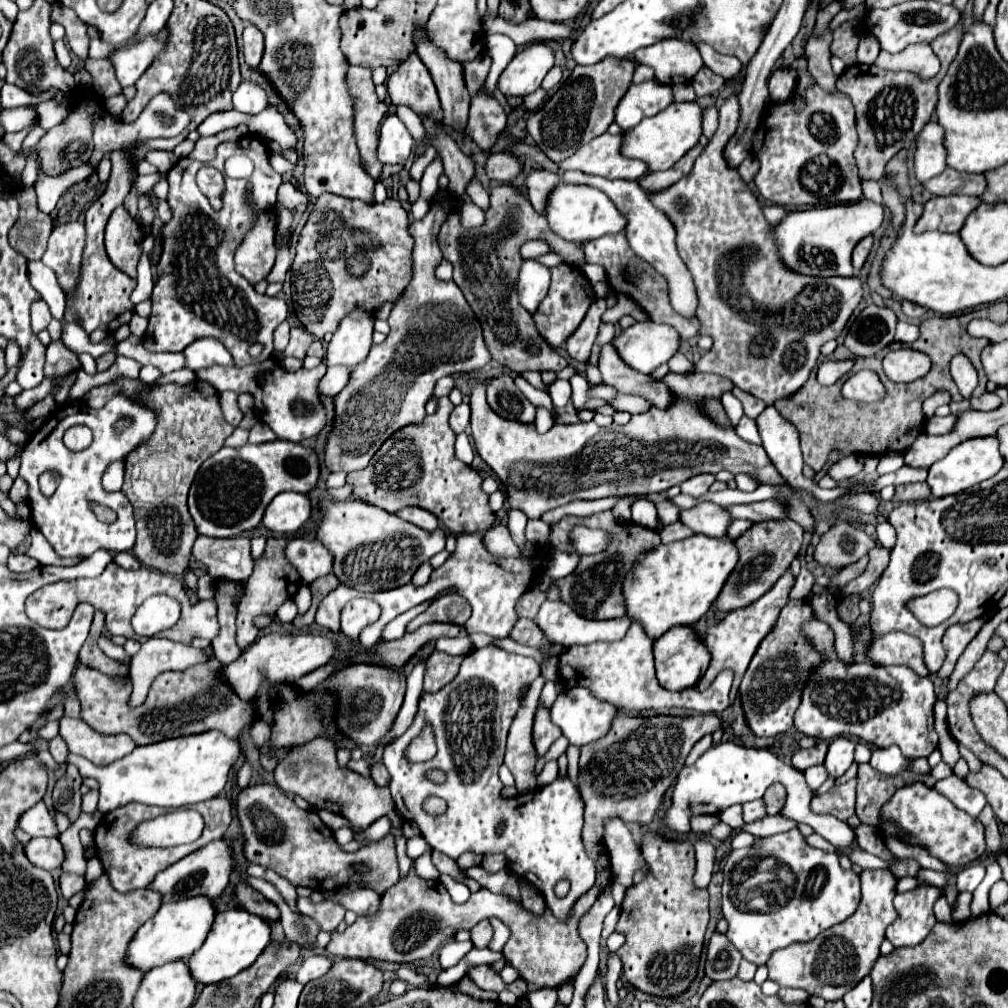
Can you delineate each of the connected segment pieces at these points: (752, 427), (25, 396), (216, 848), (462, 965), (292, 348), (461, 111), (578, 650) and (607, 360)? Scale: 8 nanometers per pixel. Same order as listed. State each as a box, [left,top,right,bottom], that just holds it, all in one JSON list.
[[737,417,761,445],[15,379,53,413],[149,839,233,903],[437,953,471,985],[275,329,313,361],[417,31,471,131],[559,623,733,715],[599,343,673,407]]

